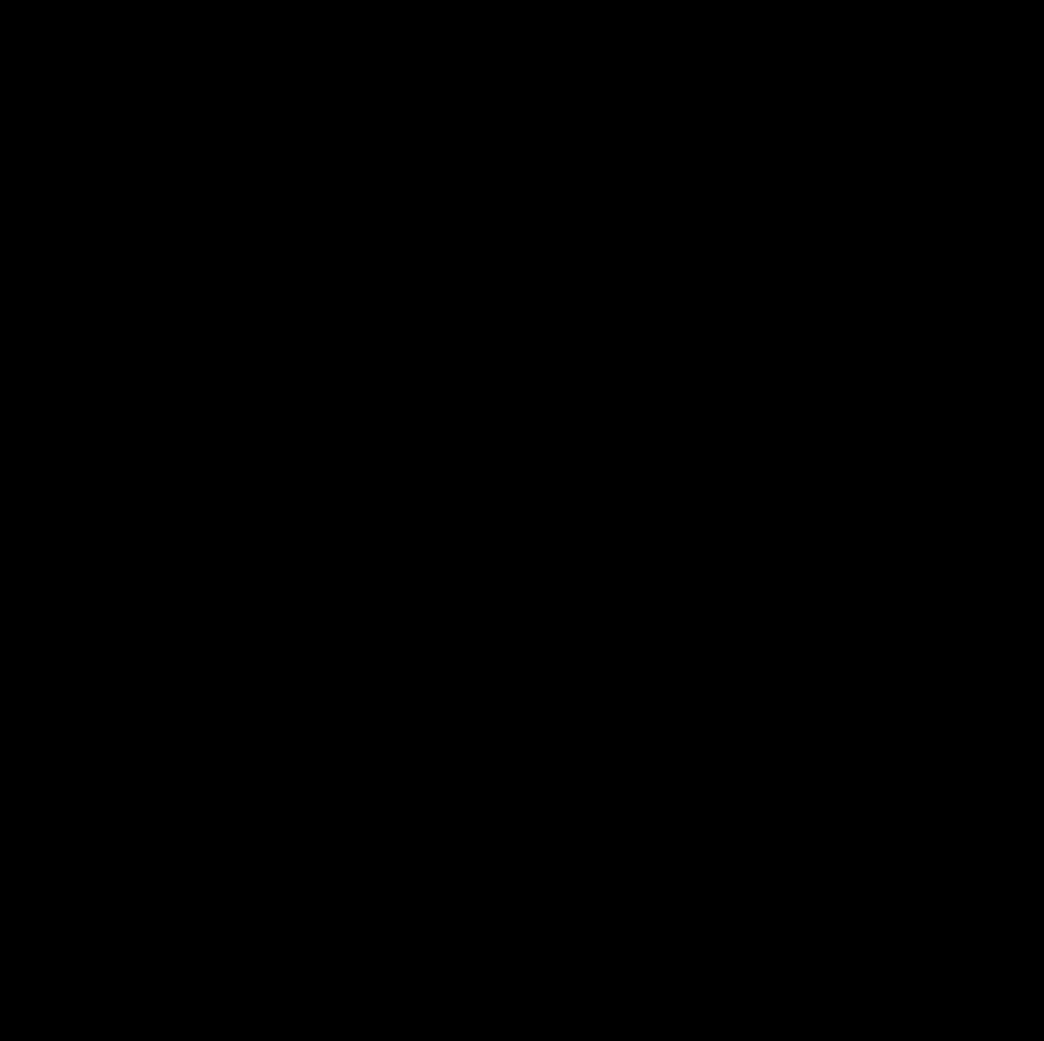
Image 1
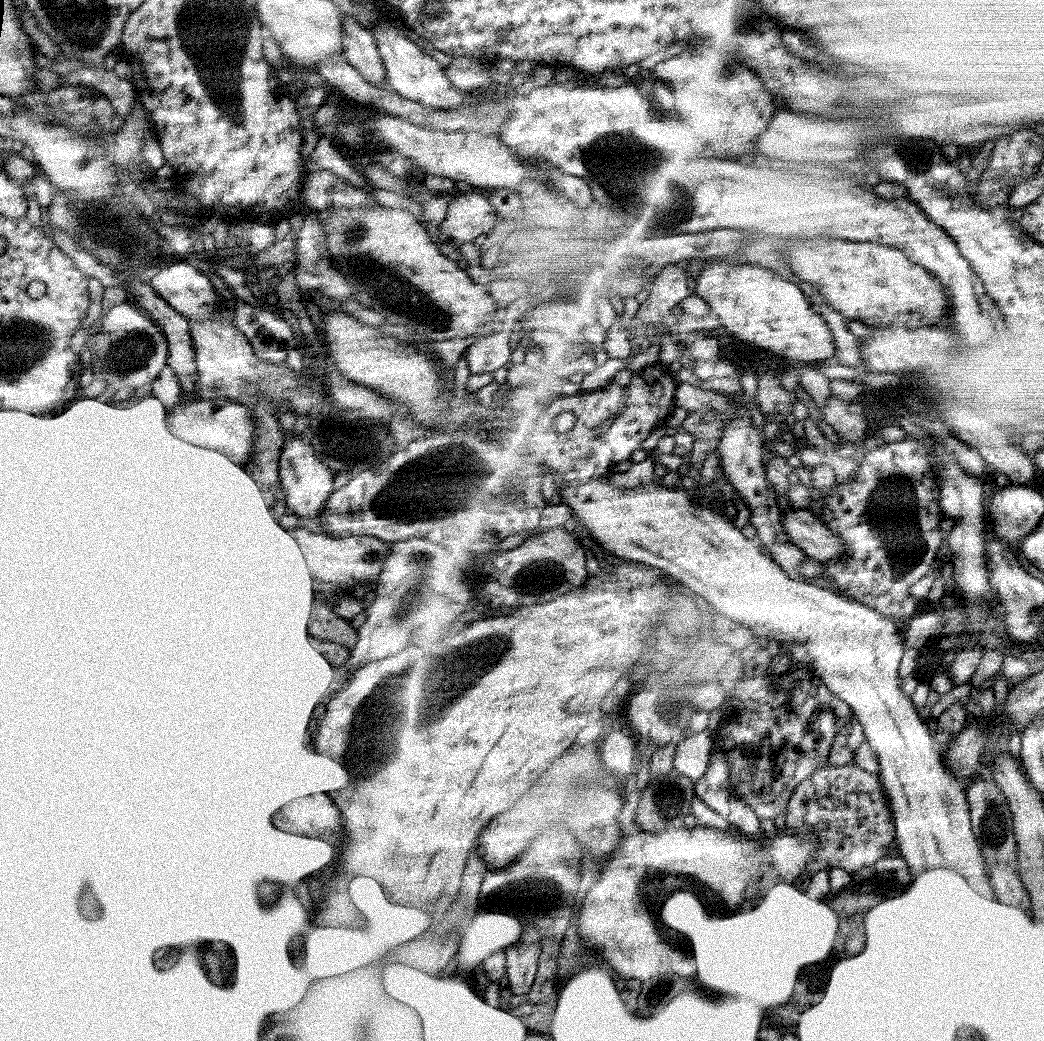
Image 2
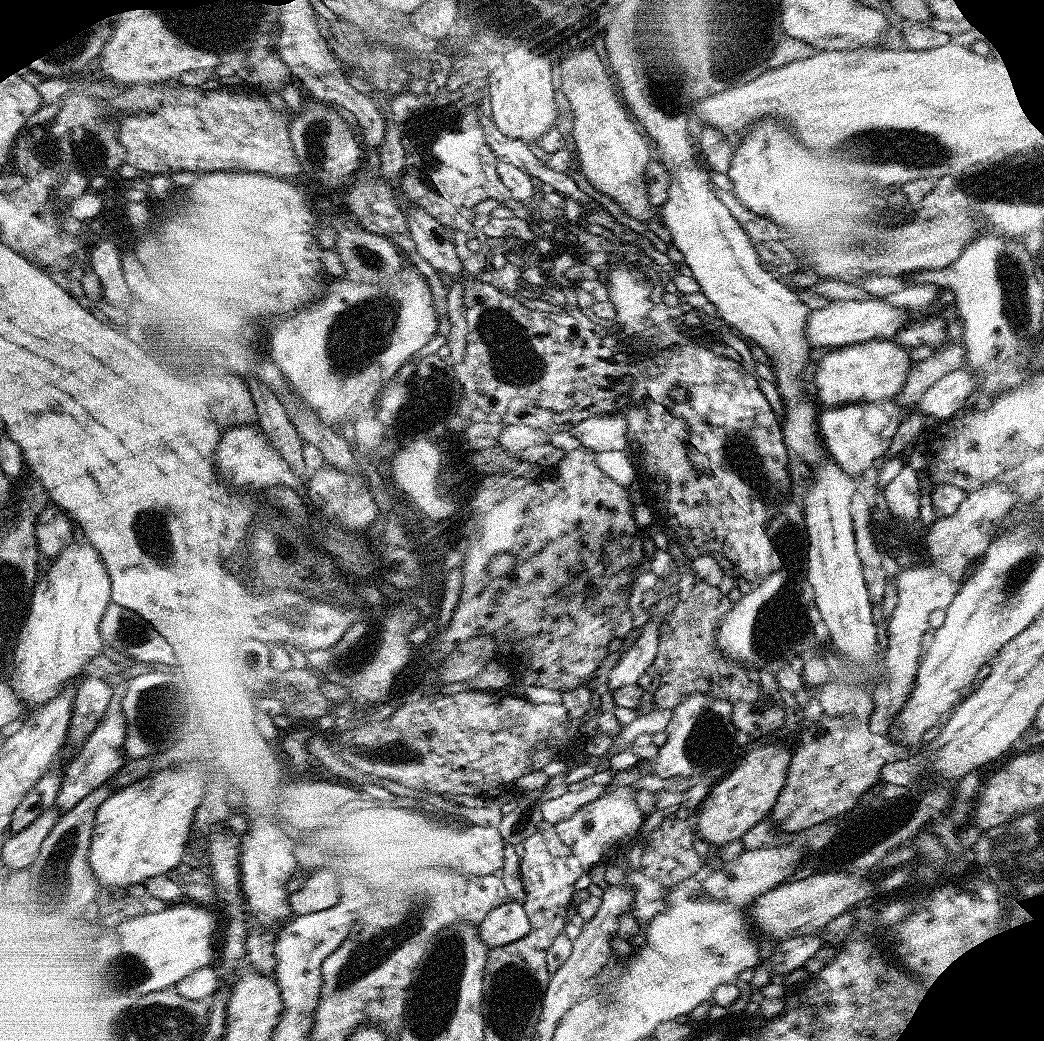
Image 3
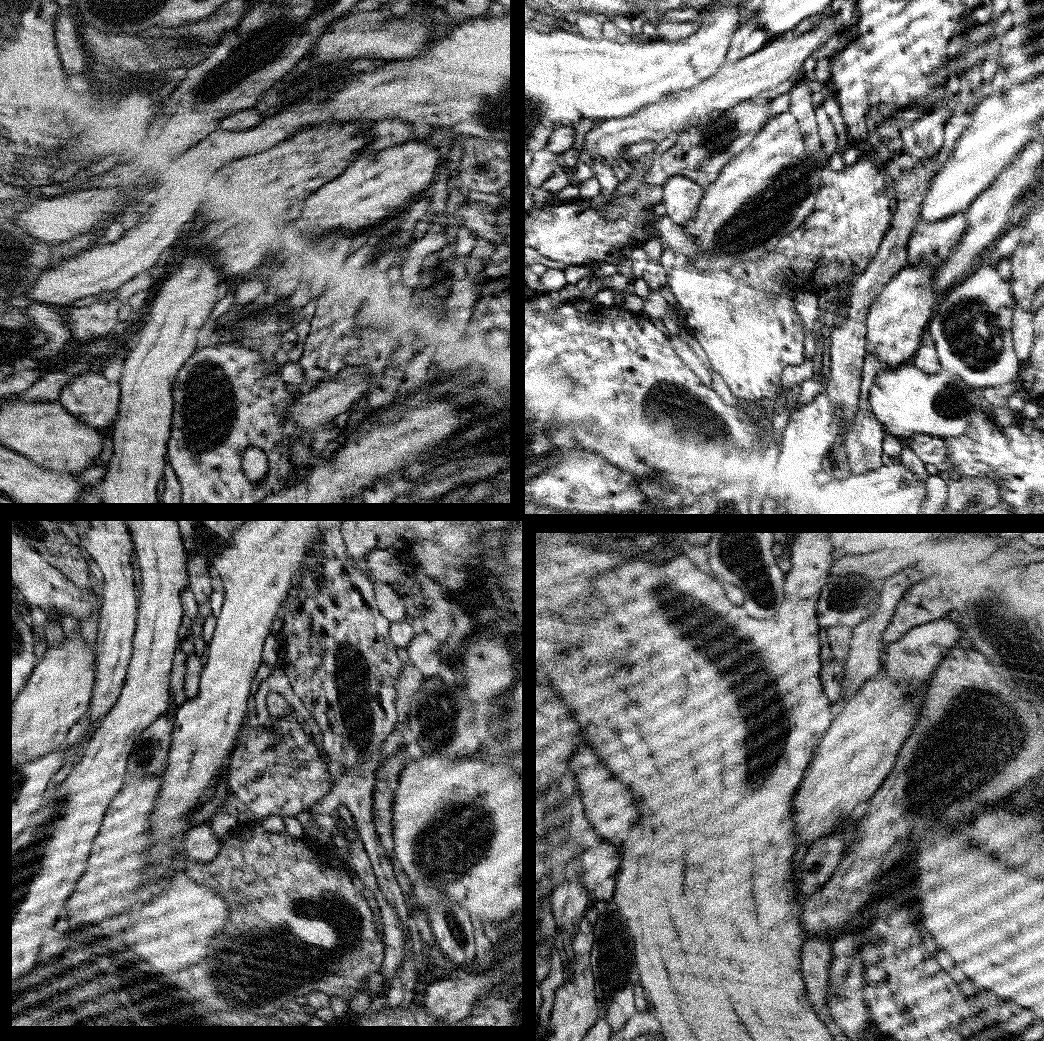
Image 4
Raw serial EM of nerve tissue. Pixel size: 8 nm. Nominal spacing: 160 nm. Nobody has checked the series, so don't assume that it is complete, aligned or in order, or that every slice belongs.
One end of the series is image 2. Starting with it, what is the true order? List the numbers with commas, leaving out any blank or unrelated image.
2, 4, 3

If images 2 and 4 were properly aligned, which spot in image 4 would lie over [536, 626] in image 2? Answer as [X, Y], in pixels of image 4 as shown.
[606, 565]

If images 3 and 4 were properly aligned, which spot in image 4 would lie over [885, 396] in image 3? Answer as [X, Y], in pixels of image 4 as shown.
[55, 406]

